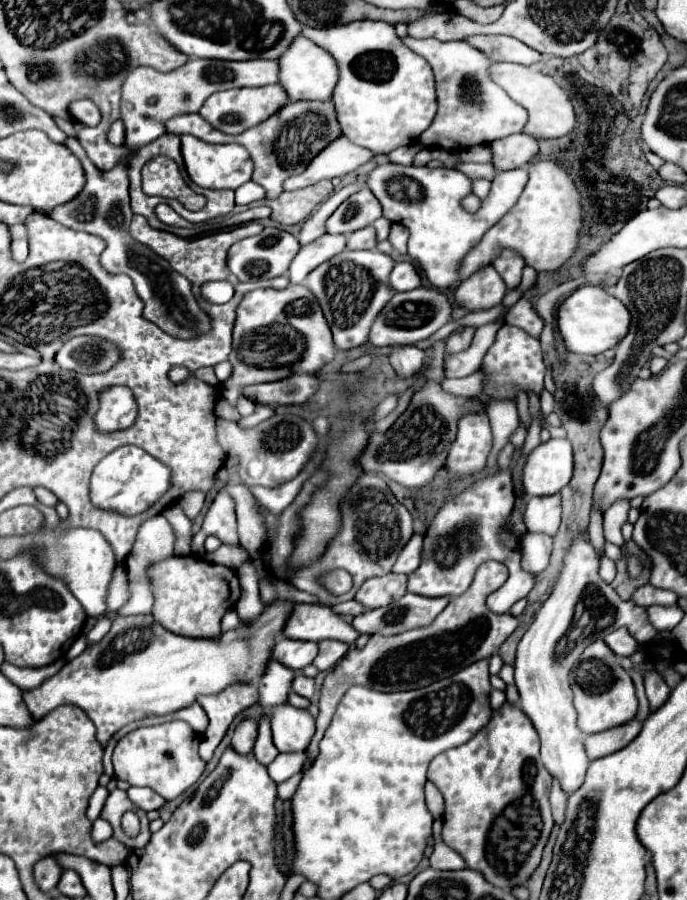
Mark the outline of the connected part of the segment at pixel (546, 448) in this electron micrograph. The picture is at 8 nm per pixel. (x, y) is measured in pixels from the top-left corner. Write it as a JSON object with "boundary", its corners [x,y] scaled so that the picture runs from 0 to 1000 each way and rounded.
{"boundary":[[[825,487],[785,493],[761,520],[761,544],[767,551],[802,551],[817,547],[834,529],[834,498]]]}

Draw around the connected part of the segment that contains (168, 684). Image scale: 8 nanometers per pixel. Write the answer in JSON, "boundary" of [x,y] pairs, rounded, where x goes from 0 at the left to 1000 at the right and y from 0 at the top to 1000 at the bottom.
{"boundary":[[[397,669],[383,678],[383,684],[377,684],[377,689],[371,689],[371,693],[360,698],[365,707],[360,707],[354,698],[345,698],[328,702],[322,711],[275,711],[266,707],[249,707],[249,702],[231,696],[223,684],[170,684],[164,689],[162,702],[141,718],[130,718],[112,731],[95,736],[92,742],[68,753],[60,762],[48,767],[33,767],[33,780],[39,782],[48,800],[63,798],[68,791],[92,782],[115,784],[141,807],[141,822],[153,829],[156,822],[188,802],[255,791],[284,780],[290,771],[316,771],[339,758],[368,758],[383,751],[383,738],[389,738],[389,729],[394,729],[394,720],[412,702],[418,676],[424,676],[424,669]]]}

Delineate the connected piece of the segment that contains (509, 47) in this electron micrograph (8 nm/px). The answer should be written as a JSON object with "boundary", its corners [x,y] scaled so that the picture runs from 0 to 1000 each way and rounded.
{"boundary":[[[689,40],[680,42],[680,47],[703,53],[703,58],[709,58],[709,62],[715,62],[715,67],[721,69],[750,69],[773,73],[793,67],[787,58],[779,58],[747,40]]]}

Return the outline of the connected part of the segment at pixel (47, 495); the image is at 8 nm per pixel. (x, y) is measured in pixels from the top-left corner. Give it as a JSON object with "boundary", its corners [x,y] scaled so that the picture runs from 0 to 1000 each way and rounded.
{"boundary":[[[54,542],[54,544],[51,544],[51,551],[54,551],[54,556],[57,556],[60,560],[66,560],[66,562],[80,564],[80,562],[86,560],[86,556],[77,551],[77,547],[71,547],[71,544],[66,544],[66,542]]]}

